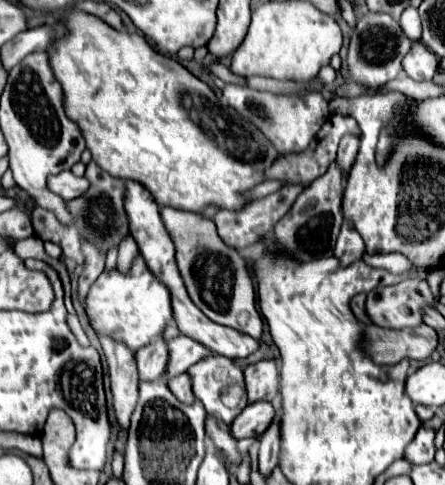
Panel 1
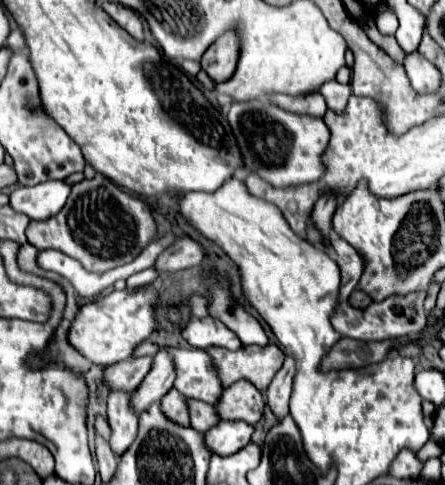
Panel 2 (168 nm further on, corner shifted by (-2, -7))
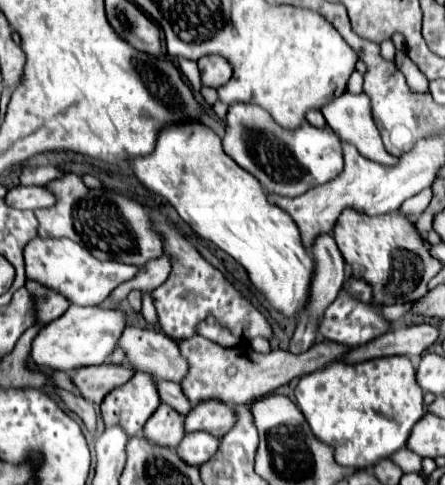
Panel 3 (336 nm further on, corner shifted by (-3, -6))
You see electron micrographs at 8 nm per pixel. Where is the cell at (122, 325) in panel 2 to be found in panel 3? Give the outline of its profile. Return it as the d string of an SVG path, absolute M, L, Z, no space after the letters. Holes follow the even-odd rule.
M71 305L59 319L51 321L47 327L43 327L43 331L39 331L31 355L37 365L65 373L71 373L87 365L101 365L109 361L125 327L127 327L127 313L123 309Z

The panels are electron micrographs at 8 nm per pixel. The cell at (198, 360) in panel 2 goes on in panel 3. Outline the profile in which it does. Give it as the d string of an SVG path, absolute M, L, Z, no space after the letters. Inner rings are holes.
M127 325L119 347L127 353L127 363L137 371L147 371L157 379L181 383L189 373L189 363L177 343L159 329L139 329Z

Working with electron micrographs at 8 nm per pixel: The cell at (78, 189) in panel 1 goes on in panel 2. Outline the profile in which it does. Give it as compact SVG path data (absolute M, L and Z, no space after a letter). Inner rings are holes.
M48 180L38 186L14 188L10 192L10 206L16 212L26 214L30 220L44 220L62 210L68 196L70 184L60 180Z

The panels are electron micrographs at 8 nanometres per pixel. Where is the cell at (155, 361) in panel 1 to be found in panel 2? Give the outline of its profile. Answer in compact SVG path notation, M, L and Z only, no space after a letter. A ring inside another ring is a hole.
M150 356L130 358L130 360L124 360L124 362L118 362L118 364L104 368L102 384L108 390L118 388L122 392L134 392L134 388L138 388L138 384L144 380L144 376L148 374L150 368L152 368Z

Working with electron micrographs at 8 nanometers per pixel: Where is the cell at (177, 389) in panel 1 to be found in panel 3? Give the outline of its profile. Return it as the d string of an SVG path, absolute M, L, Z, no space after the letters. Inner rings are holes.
M161 403L151 415L151 419L145 423L143 435L155 443L163 443L169 447L177 447L185 437L185 417L179 415L175 409L171 409L167 403Z

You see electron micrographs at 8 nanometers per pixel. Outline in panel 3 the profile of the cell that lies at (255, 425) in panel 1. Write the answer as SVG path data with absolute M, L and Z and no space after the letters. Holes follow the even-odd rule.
M193 431L193 433L185 435L185 439L183 439L183 443L179 443L177 451L179 451L179 455L183 455L185 463L203 465L205 461L209 461L215 455L219 445L221 445L221 439L213 437L211 433Z

